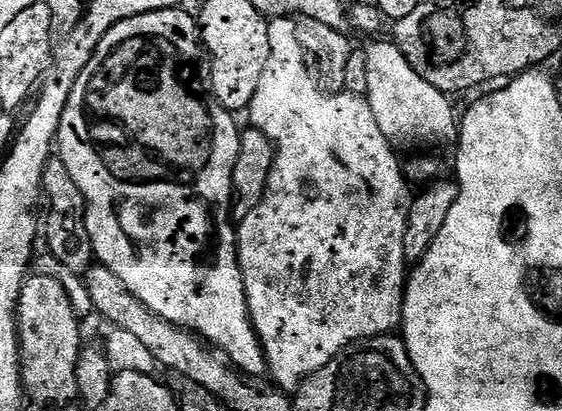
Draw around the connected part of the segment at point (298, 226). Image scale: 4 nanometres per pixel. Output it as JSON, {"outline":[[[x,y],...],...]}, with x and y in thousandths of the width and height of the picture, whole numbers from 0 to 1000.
{"outline":[[[480,44],[479,46],[479,146],[468,168],[468,187],[461,187],[461,217],[454,217],[454,236],[445,246],[440,263],[441,294],[452,311],[477,314],[475,326],[489,360],[486,380],[486,416],[480,421],[477,455],[472,462],[472,474],[464,484],[464,494],[454,499],[454,509],[447,509],[436,533],[427,535],[425,550],[420,555],[422,567],[422,633],[429,637],[429,662],[436,676],[436,720],[440,723],[440,742],[443,745],[443,769],[450,783],[450,798],[457,805],[457,818],[464,825],[464,847],[472,852],[472,878],[475,886],[477,910],[486,910],[484,929],[491,934],[498,949],[509,956],[527,954],[528,944],[536,939],[548,912],[560,910],[568,898],[575,898],[575,888],[582,888],[612,844],[625,844],[630,835],[637,835],[641,825],[665,825],[669,815],[690,815],[705,808],[715,793],[714,754],[721,740],[721,691],[724,686],[724,633],[717,616],[717,577],[721,560],[728,552],[728,506],[731,501],[731,462],[730,448],[721,433],[721,421],[715,399],[706,399],[708,370],[692,348],[687,331],[676,321],[669,302],[667,280],[662,273],[657,243],[641,231],[625,231],[619,226],[587,226],[571,219],[564,209],[564,195],[553,180],[552,165],[546,161],[543,141],[543,122],[532,109],[532,90],[528,88],[528,61],[520,44]]]}

